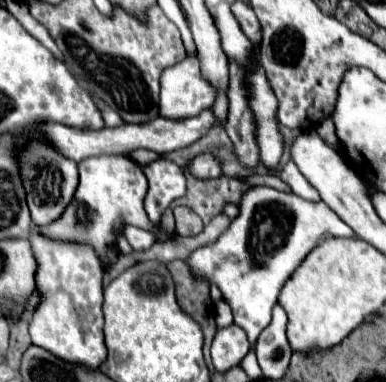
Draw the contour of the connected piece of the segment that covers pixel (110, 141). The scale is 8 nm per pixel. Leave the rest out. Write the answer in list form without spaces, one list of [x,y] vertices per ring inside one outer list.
[[[205,110],[197,118],[187,118],[187,122],[169,122],[169,118],[159,116],[151,122],[145,122],[145,124],[121,124],[117,128],[105,126],[101,130],[79,130],[79,128],[69,128],[69,126],[61,126],[61,124],[45,124],[43,134],[49,138],[49,142],[53,142],[53,146],[57,146],[57,150],[61,150],[61,154],[65,154],[67,158],[73,158],[75,162],[81,162],[87,156],[129,154],[131,150],[137,150],[137,148],[147,148],[147,150],[153,150],[159,156],[163,156],[167,152],[173,152],[173,150],[193,144],[213,124],[217,124],[217,120],[213,118],[213,112]]]

